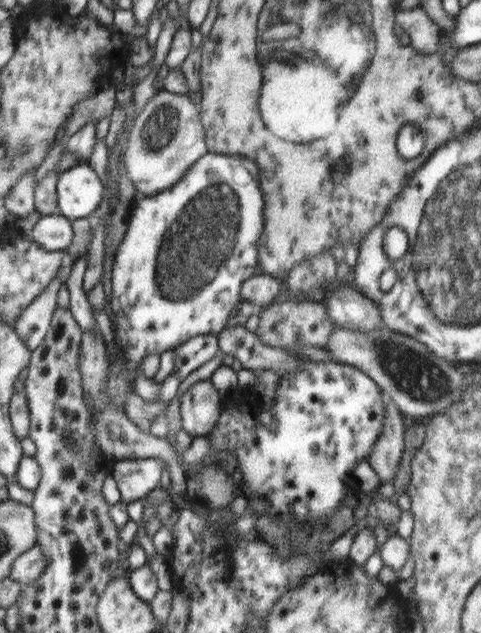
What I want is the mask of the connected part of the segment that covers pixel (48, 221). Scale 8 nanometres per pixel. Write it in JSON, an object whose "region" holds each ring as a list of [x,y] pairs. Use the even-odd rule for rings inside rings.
{"region":[[[51,214],[42,215],[35,222],[28,238],[37,242],[43,250],[53,252],[65,250],[71,243],[72,236],[71,221],[59,214]]]}

